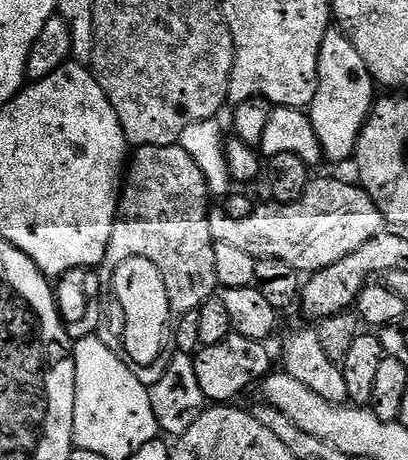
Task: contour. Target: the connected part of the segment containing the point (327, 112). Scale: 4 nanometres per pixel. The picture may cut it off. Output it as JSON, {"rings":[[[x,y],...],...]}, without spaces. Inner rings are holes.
{"rings":[[[329,30],[320,50],[320,93],[314,111],[318,116],[323,152],[327,152],[332,159],[348,159],[357,154],[364,129],[372,118],[372,108],[378,98],[378,84],[372,70],[358,53],[356,44],[343,30],[336,30]]]}

